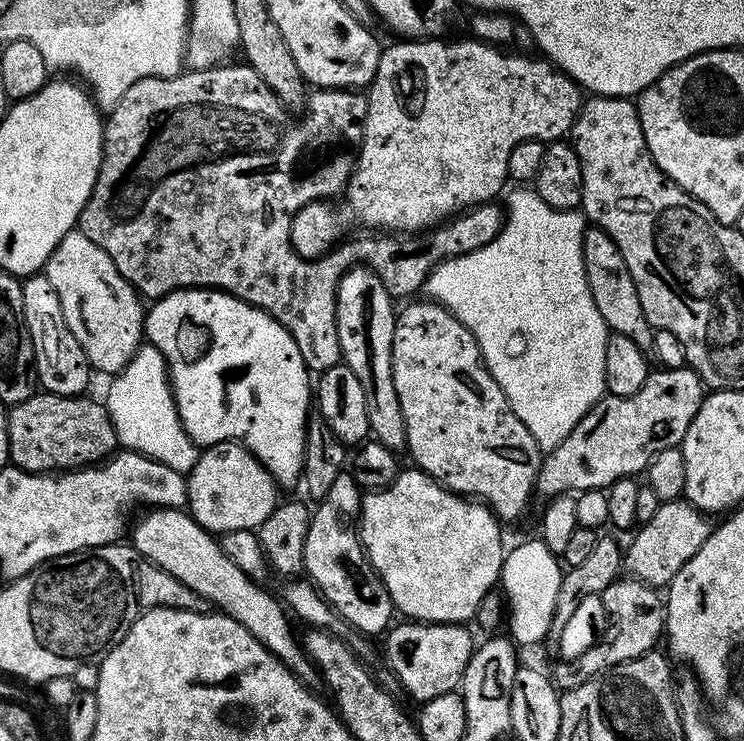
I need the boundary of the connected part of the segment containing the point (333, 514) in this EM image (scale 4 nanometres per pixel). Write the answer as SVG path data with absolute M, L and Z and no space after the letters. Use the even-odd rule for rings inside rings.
M351 471L340 472L338 478L334 478L326 498L319 500L312 512L310 530L306 530L302 572L341 621L345 620L350 627L368 636L376 636L379 632L384 634L389 631L394 609L390 594L382 578L372 568L368 555L364 553L364 543L360 541L358 521L361 503L362 489Z

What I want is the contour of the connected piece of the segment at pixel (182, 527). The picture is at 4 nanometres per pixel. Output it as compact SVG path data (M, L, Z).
M154 508L143 514L145 516L137 522L130 537L132 547L166 570L166 574L174 574L174 578L186 582L186 586L190 586L190 590L208 601L209 605L216 607L217 604L223 615L246 626L246 630L250 630L250 634L254 634L254 638L258 638L258 642L273 652L298 679L305 682L317 679L318 673L312 661L308 659L298 636L292 633L293 621L285 605L277 597L276 601L266 589L259 588L253 577L238 570L238 566L226 558L220 549L219 539L213 533L198 526L187 511L179 508Z

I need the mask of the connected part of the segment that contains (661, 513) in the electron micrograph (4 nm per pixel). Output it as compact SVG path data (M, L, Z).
M683 498L663 501L654 518L643 521L635 529L636 537L626 544L623 571L631 579L651 584L657 590L663 589L672 581L674 574L678 574L678 570L698 554L698 550L702 550L702 542L706 542L714 527L713 521L708 520L711 519L705 513Z

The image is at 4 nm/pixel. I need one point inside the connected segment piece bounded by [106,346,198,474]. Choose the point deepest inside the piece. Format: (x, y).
(140, 402)

